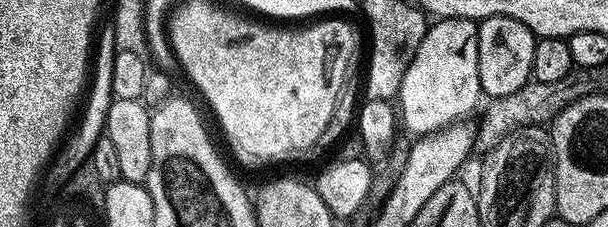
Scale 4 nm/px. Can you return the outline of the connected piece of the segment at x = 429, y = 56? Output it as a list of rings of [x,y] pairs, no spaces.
[[[442,17],[429,24],[422,43],[406,71],[398,98],[398,113],[402,125],[414,135],[436,133],[447,125],[457,124],[482,98],[478,75],[478,25],[468,17]]]

